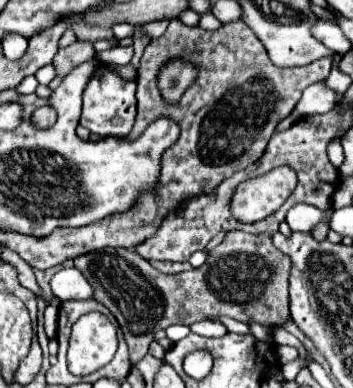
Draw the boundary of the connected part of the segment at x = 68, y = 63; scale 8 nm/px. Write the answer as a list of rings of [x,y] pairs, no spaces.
[[[75,41],[73,45],[59,49],[55,59],[53,59],[53,65],[55,65],[59,75],[47,87],[55,89],[69,71],[73,71],[77,65],[81,65],[81,63],[93,59],[93,57],[95,57],[95,49],[93,49],[91,41]]]

